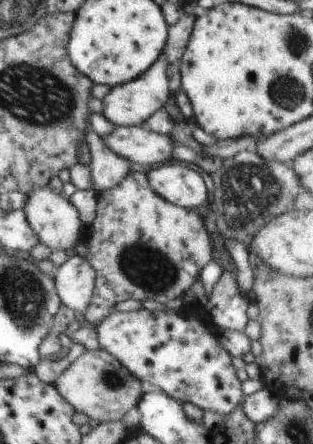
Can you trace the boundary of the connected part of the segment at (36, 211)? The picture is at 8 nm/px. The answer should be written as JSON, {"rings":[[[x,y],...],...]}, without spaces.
{"rings":[[[48,186],[31,190],[27,195],[27,202],[22,210],[25,211],[25,219],[44,245],[52,250],[64,250],[70,252],[78,243],[80,237],[81,221],[79,211],[64,199],[61,195],[51,191]]]}

